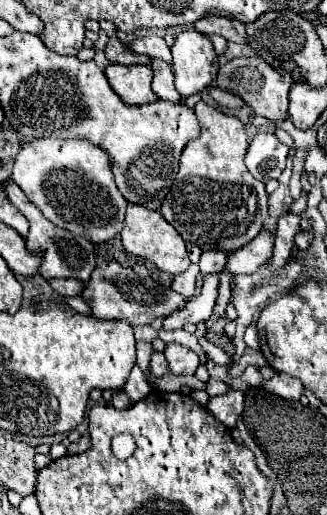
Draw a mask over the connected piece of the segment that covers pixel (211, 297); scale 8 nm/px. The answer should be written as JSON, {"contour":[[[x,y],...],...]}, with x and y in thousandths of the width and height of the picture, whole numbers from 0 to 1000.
{"contour":[[[639,532],[615,575],[572,586],[572,594],[560,602],[505,617],[498,641],[532,643],[557,639],[566,629],[609,629],[609,625],[639,621],[639,614],[651,610],[657,583],[664,583],[664,559],[670,559],[670,532]]]}

